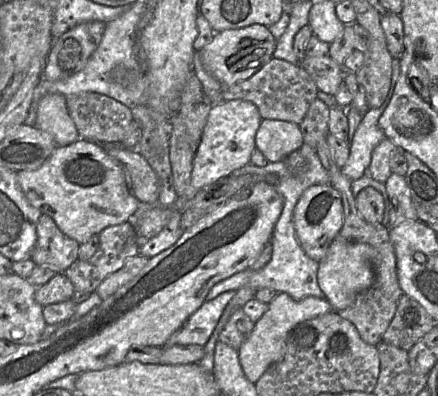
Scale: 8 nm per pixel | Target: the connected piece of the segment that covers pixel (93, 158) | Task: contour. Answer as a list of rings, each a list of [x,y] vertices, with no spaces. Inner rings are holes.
[[[87,139],[57,146],[38,169],[16,175],[29,203],[49,215],[62,233],[80,245],[107,227],[127,222],[140,203],[129,193],[116,161],[102,146]]]

